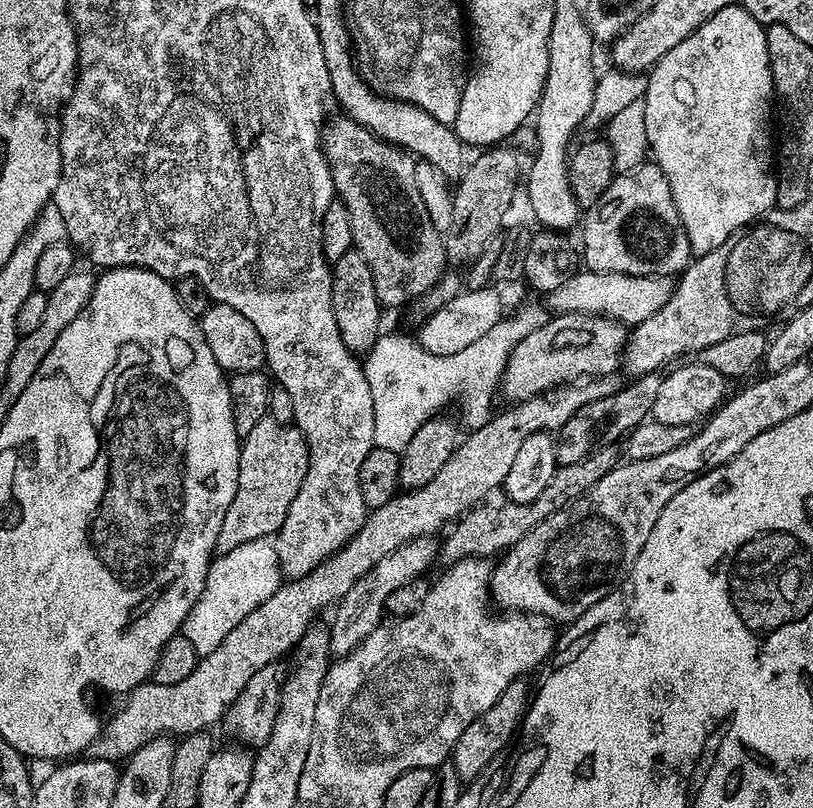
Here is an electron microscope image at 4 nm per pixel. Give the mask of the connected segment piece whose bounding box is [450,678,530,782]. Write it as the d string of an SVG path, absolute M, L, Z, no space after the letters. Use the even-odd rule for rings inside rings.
M521 678L512 682L510 686L506 686L506 690L502 690L502 698L498 698L498 702L494 702L494 706L486 710L486 714L474 718L474 722L470 722L466 730L462 730L462 738L458 738L450 757L450 763L462 782L479 781L501 753L511 745L519 729L520 721L523 720L524 713L528 711L530 703L528 682L527 679Z

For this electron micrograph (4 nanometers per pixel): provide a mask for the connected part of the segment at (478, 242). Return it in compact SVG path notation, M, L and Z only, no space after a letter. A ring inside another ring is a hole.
M492 146L476 161L467 165L466 171L459 177L452 193L454 214L450 214L450 230L442 233L444 249L453 265L464 264L467 260L479 261L489 251L492 239L501 235L500 227L504 224L504 215L516 196L516 179L521 179L520 156L512 148ZM497 235L497 236L496 236ZM496 236L496 237L495 237Z

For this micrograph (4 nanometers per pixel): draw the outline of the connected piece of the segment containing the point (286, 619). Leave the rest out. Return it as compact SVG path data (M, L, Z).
M616 374L597 376L585 379L583 383L573 382L559 388L553 388L551 392L546 392L542 396L513 403L508 406L505 412L497 411L482 427L471 429L467 433L469 436L465 440L463 437L457 443L454 454L448 459L446 466L442 466L442 470L438 470L438 474L434 474L434 478L430 478L430 482L426 486L401 491L390 502L386 502L386 506L371 509L365 515L364 525L358 530L358 534L354 534L354 538L350 538L350 542L346 542L346 546L342 546L342 550L335 552L329 560L323 560L318 567L310 570L310 574L281 583L273 596L266 598L266 602L262 602L262 606L250 610L250 614L246 614L246 618L242 618L242 622L238 622L238 626L234 626L234 630L230 630L230 634L226 634L226 638L222 638L222 646L218 646L218 650L210 650L208 656L197 659L196 669L194 674L190 674L190 678L183 679L182 682L176 682L171 686L165 686L153 680L139 684L134 691L127 695L125 699L127 701L121 710L109 721L105 721L100 735L89 748L89 755L93 759L122 762L154 737L165 734L185 736L194 732L207 731L215 723L217 725L228 712L230 705L240 697L246 683L250 682L250 678L254 678L254 674L258 674L258 670L262 670L262 666L277 663L281 658L284 658L280 656L286 655L288 651L291 653L299 645L300 639L307 634L309 628L313 627L315 620L312 619L315 618L316 612L322 611L323 608L329 607L328 609L331 609L339 604L340 599L350 590L350 586L354 586L354 582L358 582L358 578L362 578L362 574L374 570L374 566L378 566L378 562L382 562L382 558L386 558L386 554L398 550L403 544L419 536L435 537L436 531L443 524L449 523L448 525L451 525L459 520L465 512L477 507L481 502L487 501L491 497L488 495L495 488L497 491L503 485L506 474L510 474L510 465L514 463L514 457L518 454L519 448L526 443L526 438L530 438L530 434L555 433L582 405L592 404L594 401L606 398L618 391L622 387L622 380L619 380L618 377L619 375Z

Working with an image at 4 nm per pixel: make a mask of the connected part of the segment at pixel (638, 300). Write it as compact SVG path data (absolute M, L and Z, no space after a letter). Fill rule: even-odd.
M577 270L573 272L570 279L562 282L562 286L558 286L558 290L550 293L550 300L556 307L557 313L588 312L591 316L606 316L608 319L615 320L625 326L635 326L646 322L646 318L650 318L650 314L658 314L658 310L662 310L662 306L666 306L673 287L674 280L671 276L635 276L625 272Z

